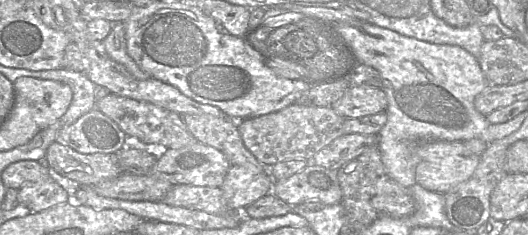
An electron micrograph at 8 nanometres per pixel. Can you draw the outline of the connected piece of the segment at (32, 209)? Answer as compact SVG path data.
M46 177L19 188L18 201L25 213L35 213L69 202L69 195L51 177Z

